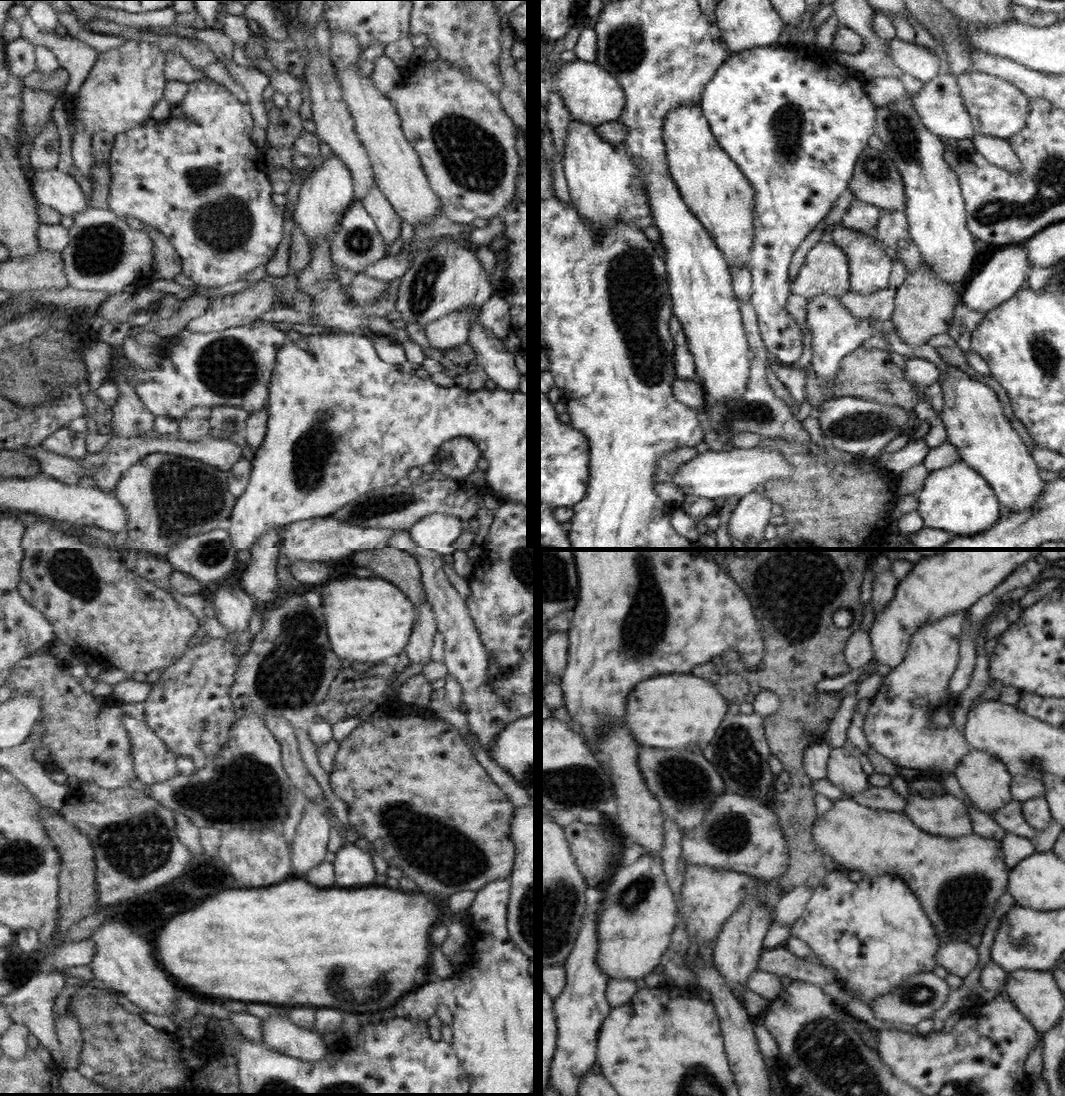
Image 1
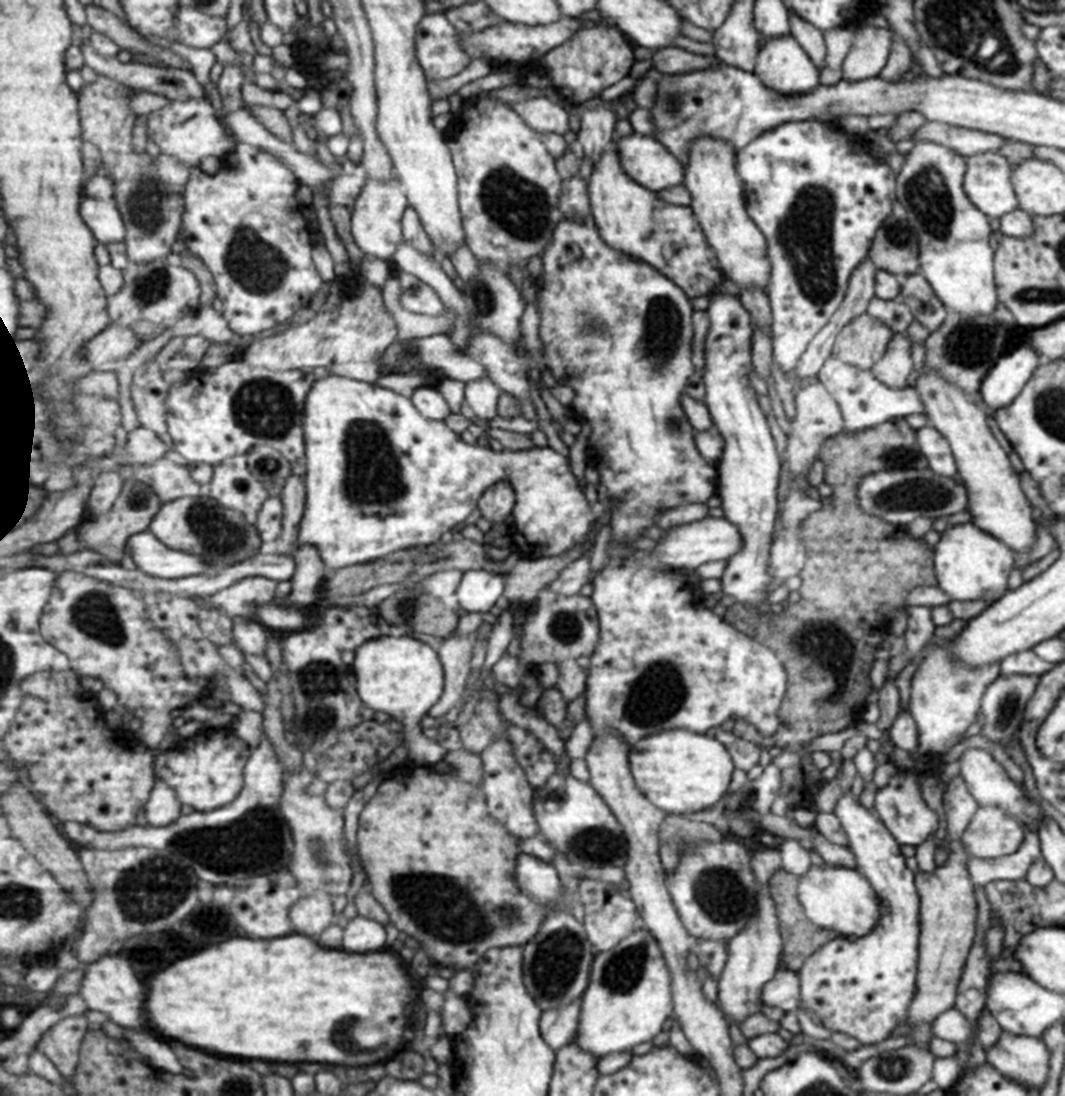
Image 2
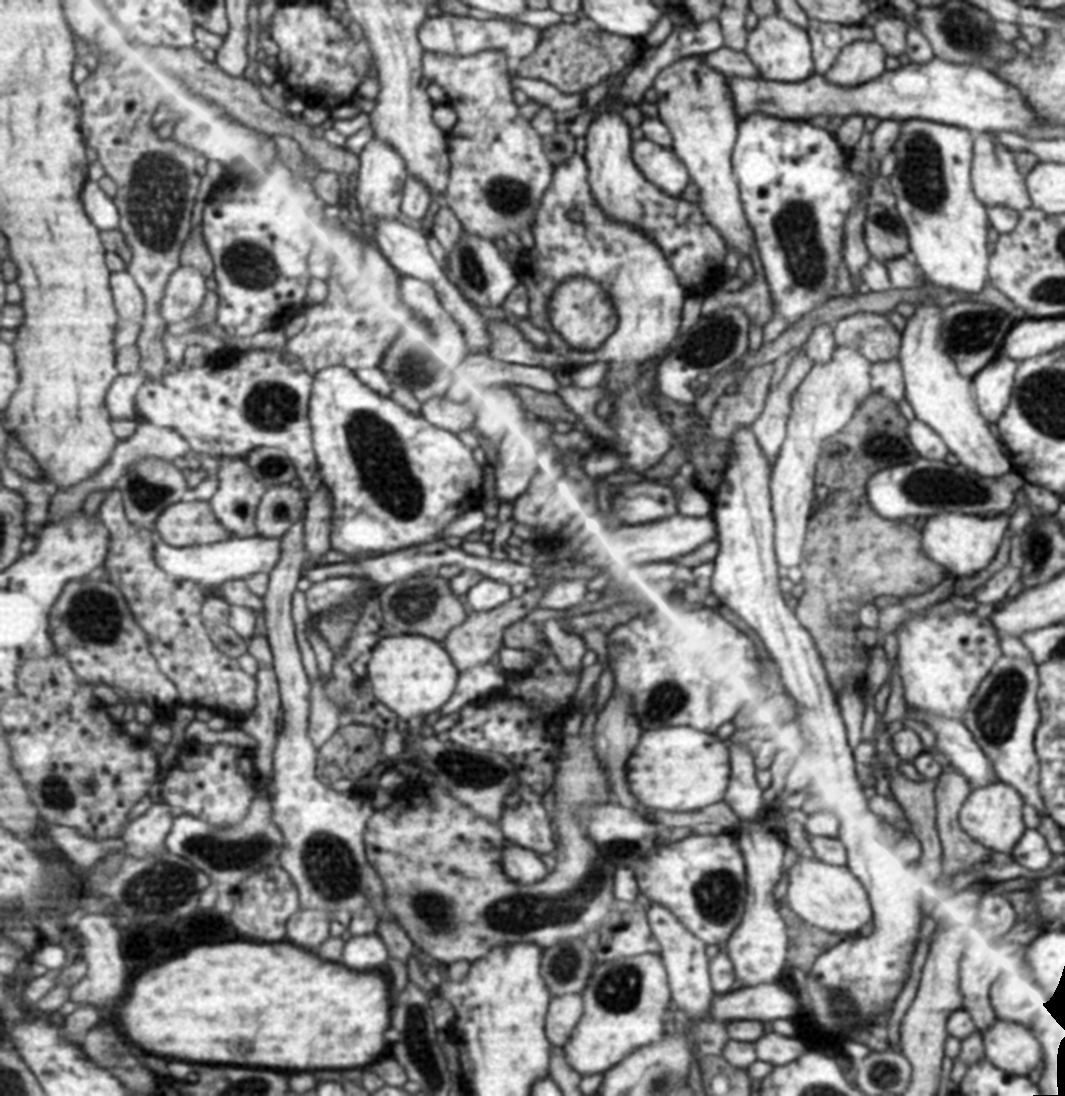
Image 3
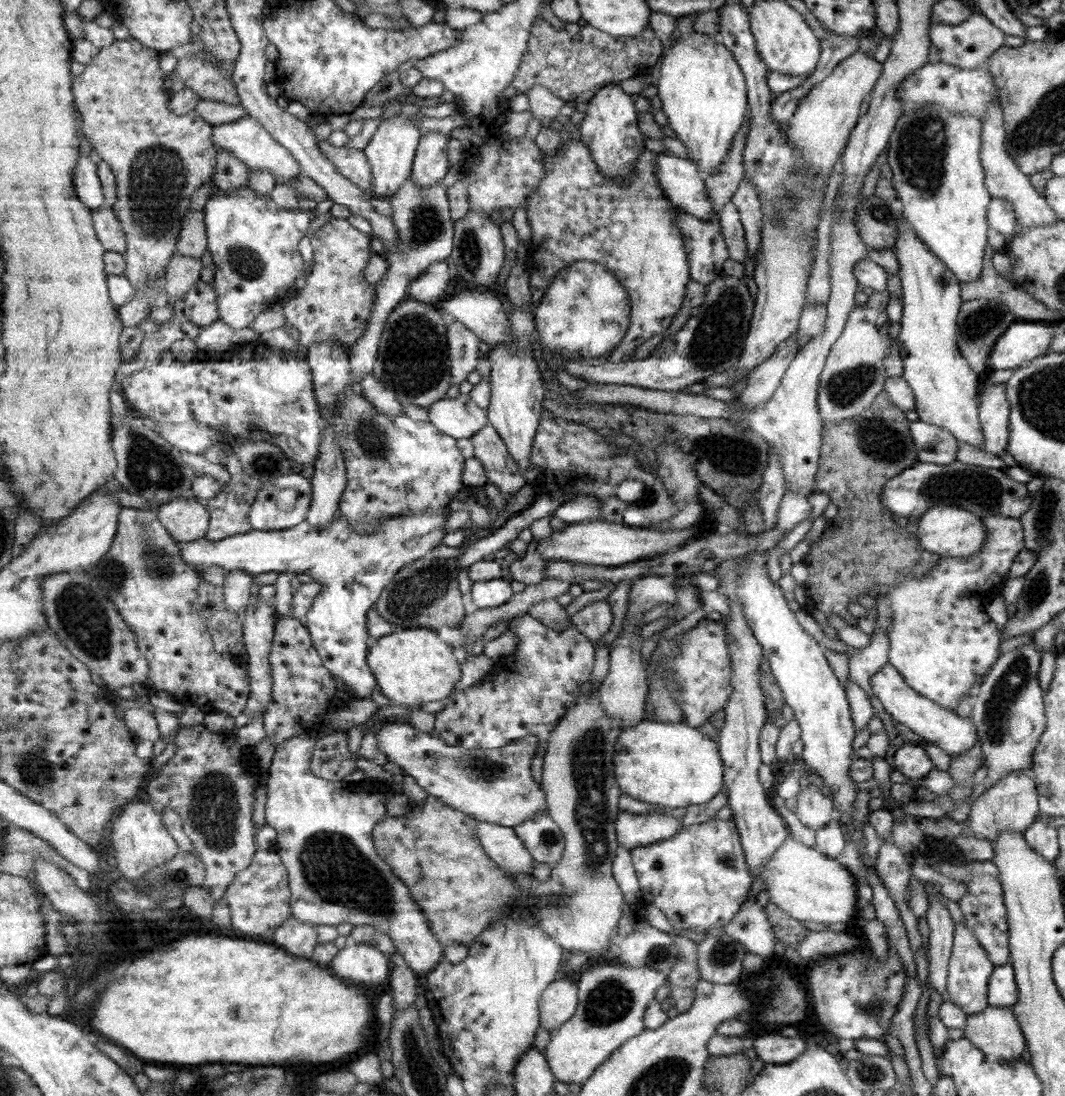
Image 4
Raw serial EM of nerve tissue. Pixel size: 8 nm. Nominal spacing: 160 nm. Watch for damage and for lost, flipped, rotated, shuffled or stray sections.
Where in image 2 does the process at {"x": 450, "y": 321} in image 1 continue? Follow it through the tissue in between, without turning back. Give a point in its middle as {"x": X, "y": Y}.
{"x": 483, "y": 395}

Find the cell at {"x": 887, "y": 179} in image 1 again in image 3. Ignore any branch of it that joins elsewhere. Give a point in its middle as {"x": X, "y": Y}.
{"x": 885, "y": 235}

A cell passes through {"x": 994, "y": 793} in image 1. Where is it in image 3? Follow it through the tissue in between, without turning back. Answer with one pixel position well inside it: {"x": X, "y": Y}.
{"x": 992, "y": 815}

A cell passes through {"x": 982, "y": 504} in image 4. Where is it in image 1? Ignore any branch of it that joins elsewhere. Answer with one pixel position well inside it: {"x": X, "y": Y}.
{"x": 861, "y": 428}

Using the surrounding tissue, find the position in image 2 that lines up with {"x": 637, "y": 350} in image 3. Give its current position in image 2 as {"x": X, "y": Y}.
{"x": 640, "y": 354}

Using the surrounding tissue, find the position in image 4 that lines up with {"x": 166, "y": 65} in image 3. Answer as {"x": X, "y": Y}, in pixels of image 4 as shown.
{"x": 172, "y": 66}

